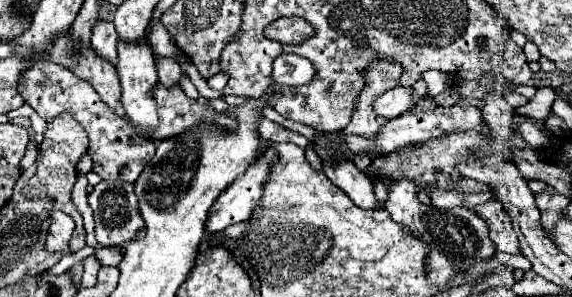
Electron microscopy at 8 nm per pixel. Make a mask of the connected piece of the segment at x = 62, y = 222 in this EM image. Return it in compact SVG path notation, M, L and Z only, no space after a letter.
M53 212L51 228L49 228L49 236L47 236L47 250L69 254L69 240L71 240L73 228L75 228L75 224L67 214Z

